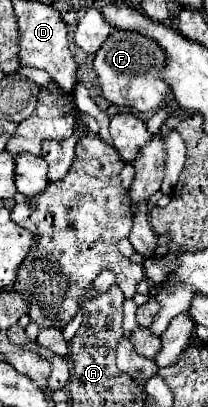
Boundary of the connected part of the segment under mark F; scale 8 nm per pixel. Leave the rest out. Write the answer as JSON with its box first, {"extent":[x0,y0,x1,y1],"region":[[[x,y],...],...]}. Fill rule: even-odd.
{"extent":[94,30,170,112],"region":[[[112,30],[108,40],[94,56],[94,70],[100,78],[104,98],[132,112],[158,110],[164,104],[170,92],[170,86],[160,76],[164,64],[166,64],[166,54],[162,52],[162,48],[152,38],[130,30]]]}

